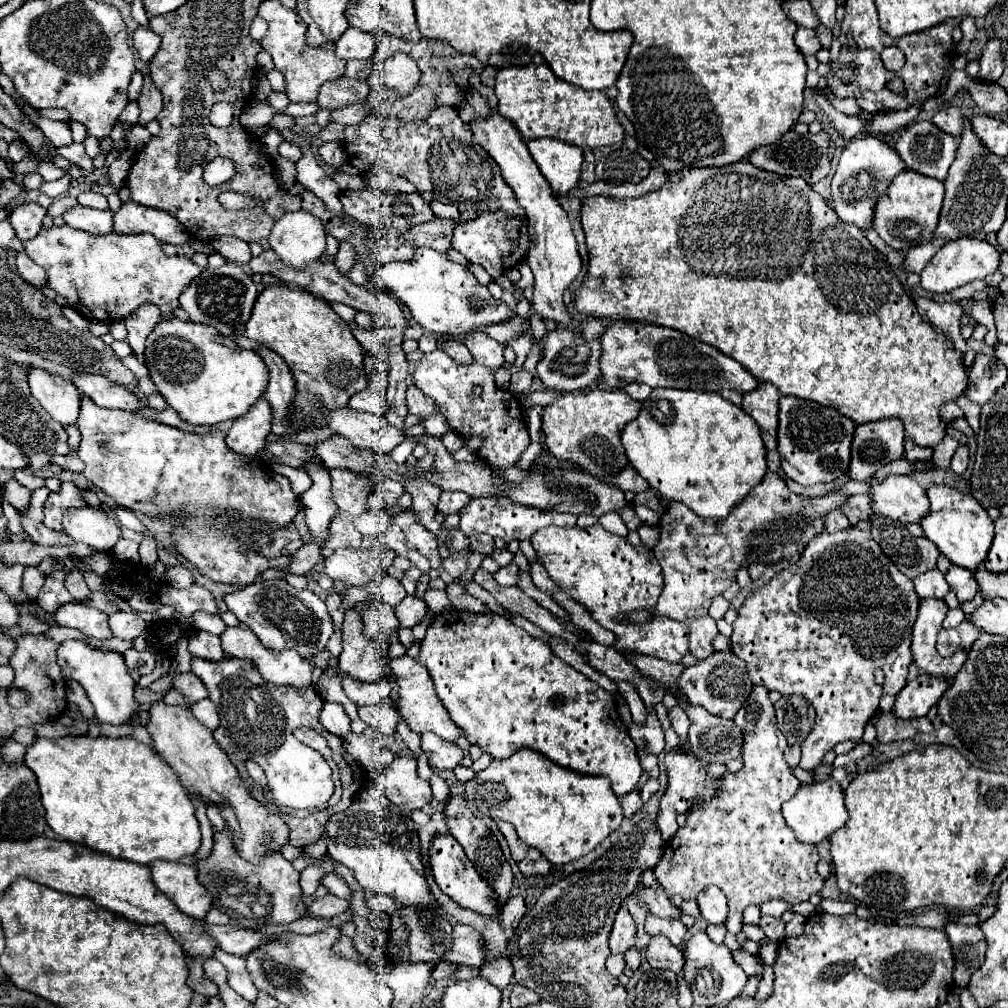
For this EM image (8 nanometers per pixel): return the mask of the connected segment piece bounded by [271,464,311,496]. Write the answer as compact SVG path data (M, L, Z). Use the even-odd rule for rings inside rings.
M271 464L271 468L289 478L291 488L293 488L293 492L297 496L301 496L301 492L305 492L309 488L309 484L311 484L311 478L309 478L309 474L305 470L297 470L297 468L291 468L291 466L285 466L285 464L277 464L277 466Z

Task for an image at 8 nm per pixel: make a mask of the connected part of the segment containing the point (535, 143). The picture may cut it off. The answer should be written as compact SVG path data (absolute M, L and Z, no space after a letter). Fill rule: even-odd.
M547 138L529 140L527 146L541 174L557 196L563 196L577 186L583 164L583 152L579 148L573 148L561 140Z

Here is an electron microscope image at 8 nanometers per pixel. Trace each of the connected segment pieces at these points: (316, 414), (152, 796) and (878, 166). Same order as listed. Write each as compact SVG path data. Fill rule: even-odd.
M265 288L255 302L243 334L277 352L291 368L297 394L287 422L295 432L325 426L327 410L347 406L353 394L367 388L361 344L355 340L349 326L331 310L327 302L311 296L301 288Z
M65 736L55 740L37 738L25 754L25 764L37 774L47 824L57 836L63 836L69 842L137 864L149 864L155 860L179 862L183 856L193 856L201 846L195 804L187 796L185 788L169 776L169 768L161 764L151 746L141 744L131 736L117 740L103 736Z
M863 136L863 138L853 138L845 150L841 152L841 160L837 166L837 172L831 180L831 196L833 196L833 210L839 214L843 222L855 224L861 230L873 228L873 208L887 192L889 182L907 170L907 164L901 160L895 148L885 144L883 140L875 136Z

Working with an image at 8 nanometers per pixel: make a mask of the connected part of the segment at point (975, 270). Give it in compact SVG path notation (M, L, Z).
M957 238L947 242L939 248L939 252L931 258L931 262L921 272L921 286L929 292L945 294L951 292L963 284L969 284L973 280L983 280L991 272L995 272L1001 264L1001 254L995 246L991 246L987 240L977 238Z

